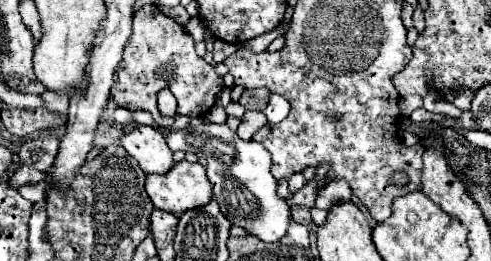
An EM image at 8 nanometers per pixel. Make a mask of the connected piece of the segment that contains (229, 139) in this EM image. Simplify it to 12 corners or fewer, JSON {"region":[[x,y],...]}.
{"region":[[214,123],[170,131],[172,151],[204,155],[214,199],[264,243],[290,207],[270,153]]}

